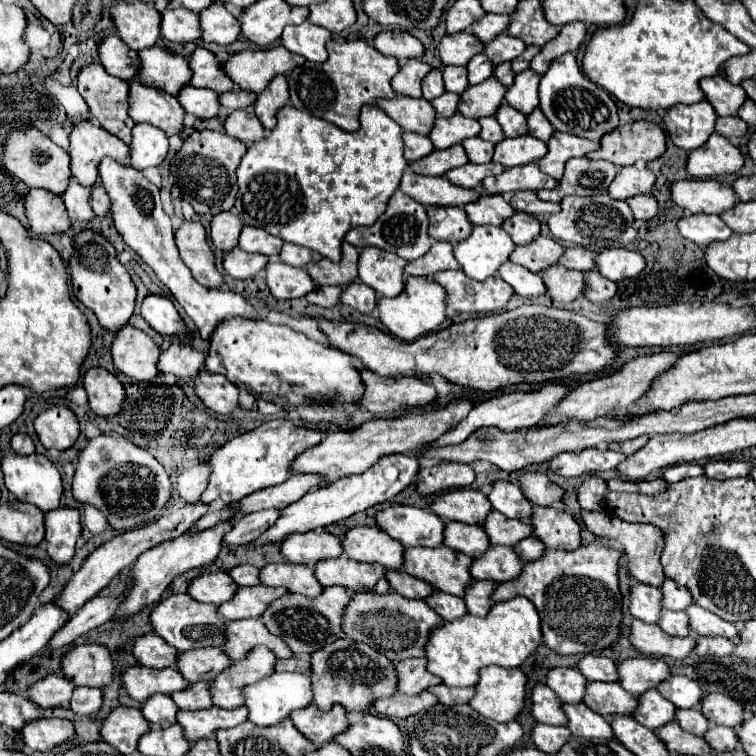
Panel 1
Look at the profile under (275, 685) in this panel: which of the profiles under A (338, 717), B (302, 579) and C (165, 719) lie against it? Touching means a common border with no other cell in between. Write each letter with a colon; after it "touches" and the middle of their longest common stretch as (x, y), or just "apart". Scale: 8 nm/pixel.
A: touches (299, 708)
B: apart
C: apart

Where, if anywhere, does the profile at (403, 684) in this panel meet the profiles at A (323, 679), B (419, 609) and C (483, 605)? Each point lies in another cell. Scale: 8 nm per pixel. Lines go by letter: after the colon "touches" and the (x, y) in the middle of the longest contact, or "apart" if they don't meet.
A: touches (395, 675)
B: touches (409, 658)
C: apart

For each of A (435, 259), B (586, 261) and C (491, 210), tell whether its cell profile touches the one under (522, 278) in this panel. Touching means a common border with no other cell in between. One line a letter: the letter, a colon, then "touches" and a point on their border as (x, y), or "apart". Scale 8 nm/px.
A: apart
B: apart
C: apart

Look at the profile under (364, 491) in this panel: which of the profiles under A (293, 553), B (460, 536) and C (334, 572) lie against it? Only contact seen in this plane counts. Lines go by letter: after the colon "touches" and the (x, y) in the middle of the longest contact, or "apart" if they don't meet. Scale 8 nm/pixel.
A: touches (302, 532)
B: apart
C: apart

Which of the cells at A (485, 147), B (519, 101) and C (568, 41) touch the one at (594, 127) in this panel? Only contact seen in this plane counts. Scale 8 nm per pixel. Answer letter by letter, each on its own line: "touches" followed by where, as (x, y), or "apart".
A: apart
B: touches (537, 90)
C: touches (555, 58)

